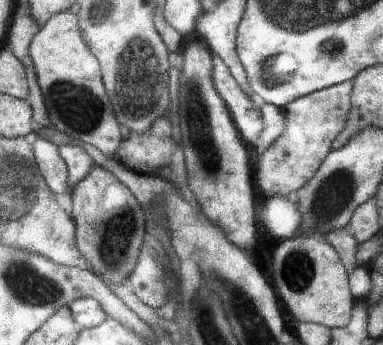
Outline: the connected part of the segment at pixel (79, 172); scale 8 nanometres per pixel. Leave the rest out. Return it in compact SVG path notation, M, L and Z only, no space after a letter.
M64 143L64 145L60 146L60 153L68 165L70 191L74 192L74 189L79 184L82 184L82 181L85 181L86 177L90 176L90 173L94 172L97 164L84 145Z

